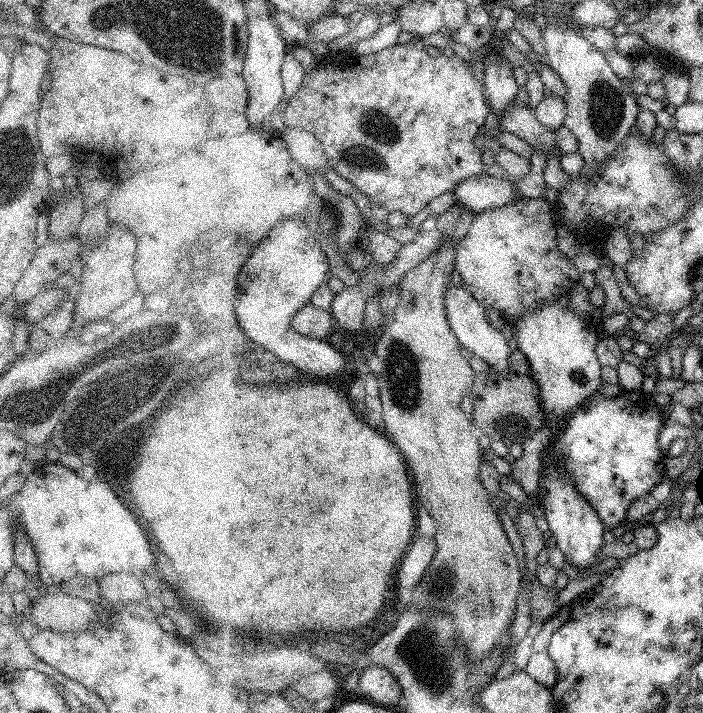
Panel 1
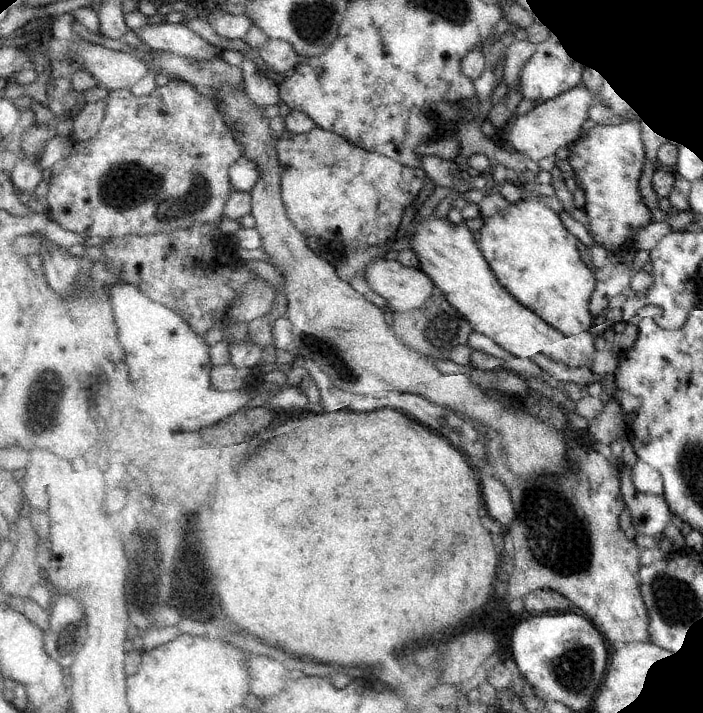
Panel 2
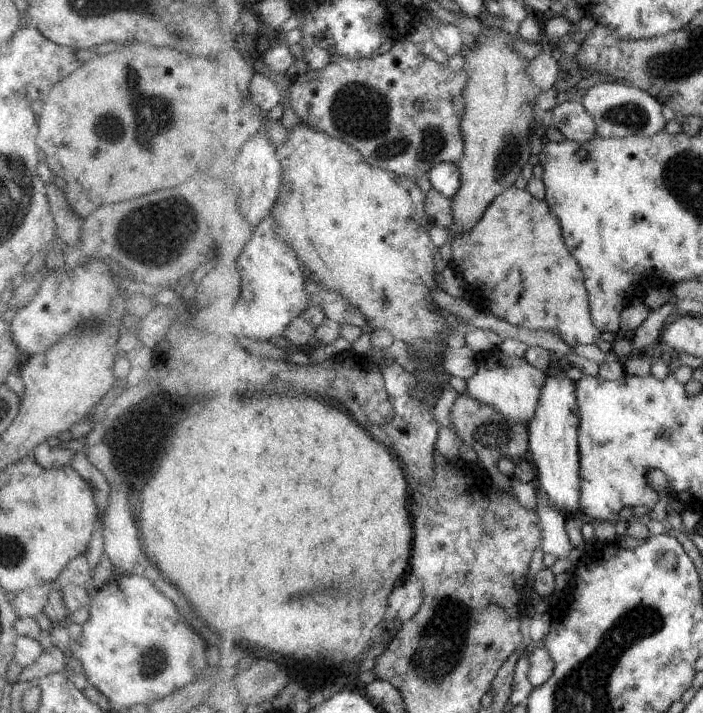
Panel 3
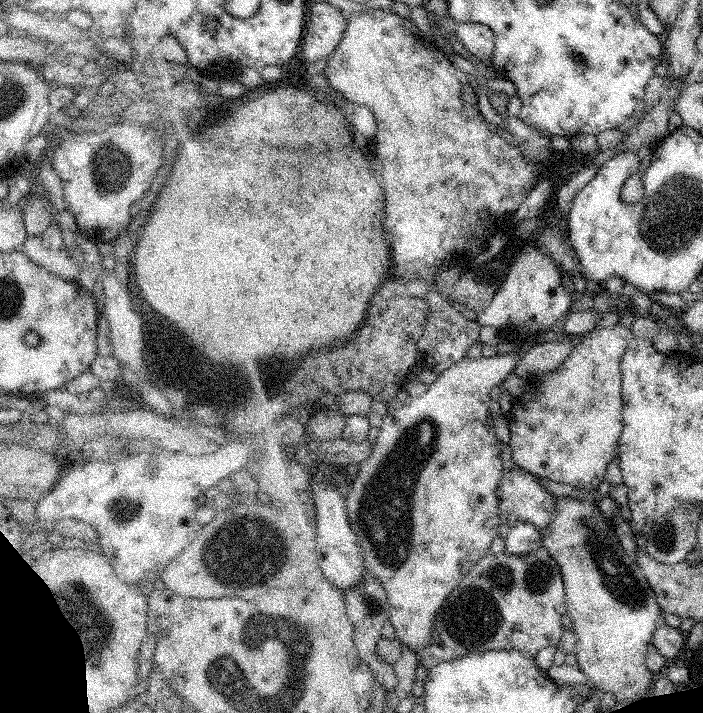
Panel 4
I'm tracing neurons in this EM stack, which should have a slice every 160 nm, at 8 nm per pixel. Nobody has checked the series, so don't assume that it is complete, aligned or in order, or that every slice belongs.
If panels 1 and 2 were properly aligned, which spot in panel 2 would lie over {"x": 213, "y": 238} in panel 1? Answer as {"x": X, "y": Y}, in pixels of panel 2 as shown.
{"x": 95, "y": 375}

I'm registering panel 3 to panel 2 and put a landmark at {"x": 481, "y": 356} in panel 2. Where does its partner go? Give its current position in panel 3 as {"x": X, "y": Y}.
{"x": 517, "y": 476}

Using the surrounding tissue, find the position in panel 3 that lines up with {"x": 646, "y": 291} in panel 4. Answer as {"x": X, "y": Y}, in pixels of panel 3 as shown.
{"x": 627, "y": 369}

